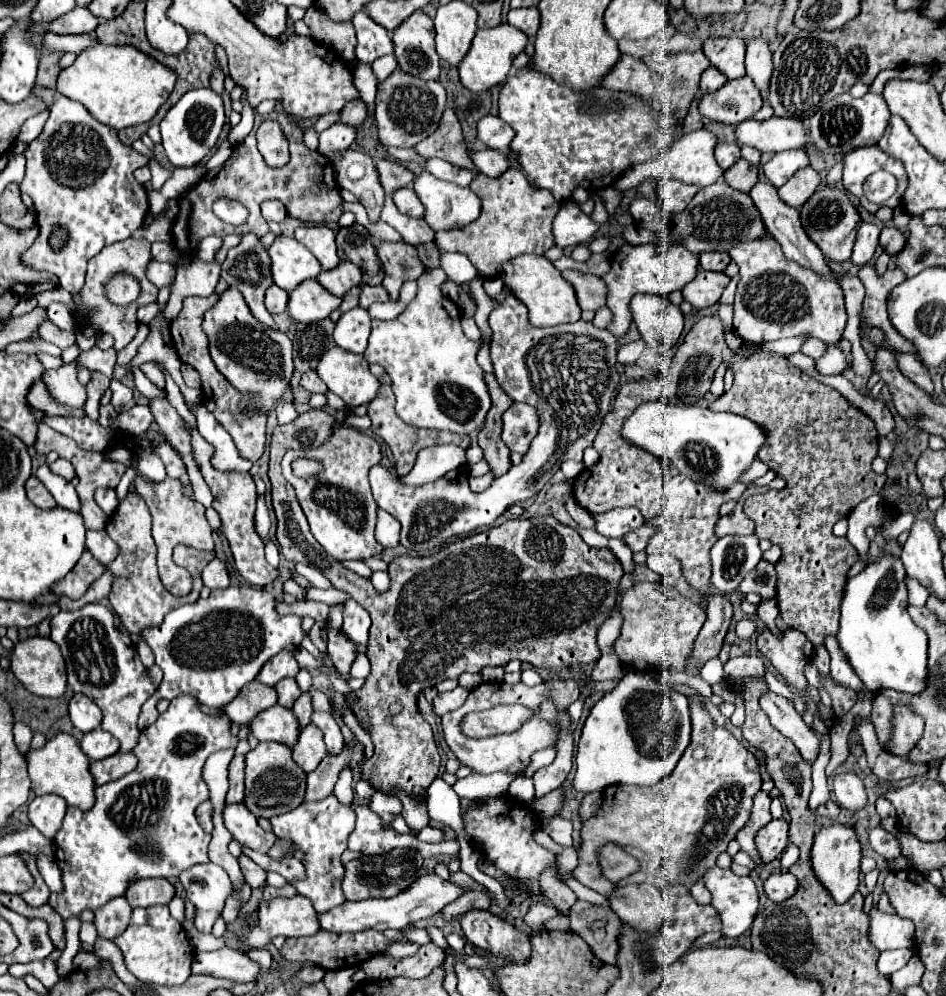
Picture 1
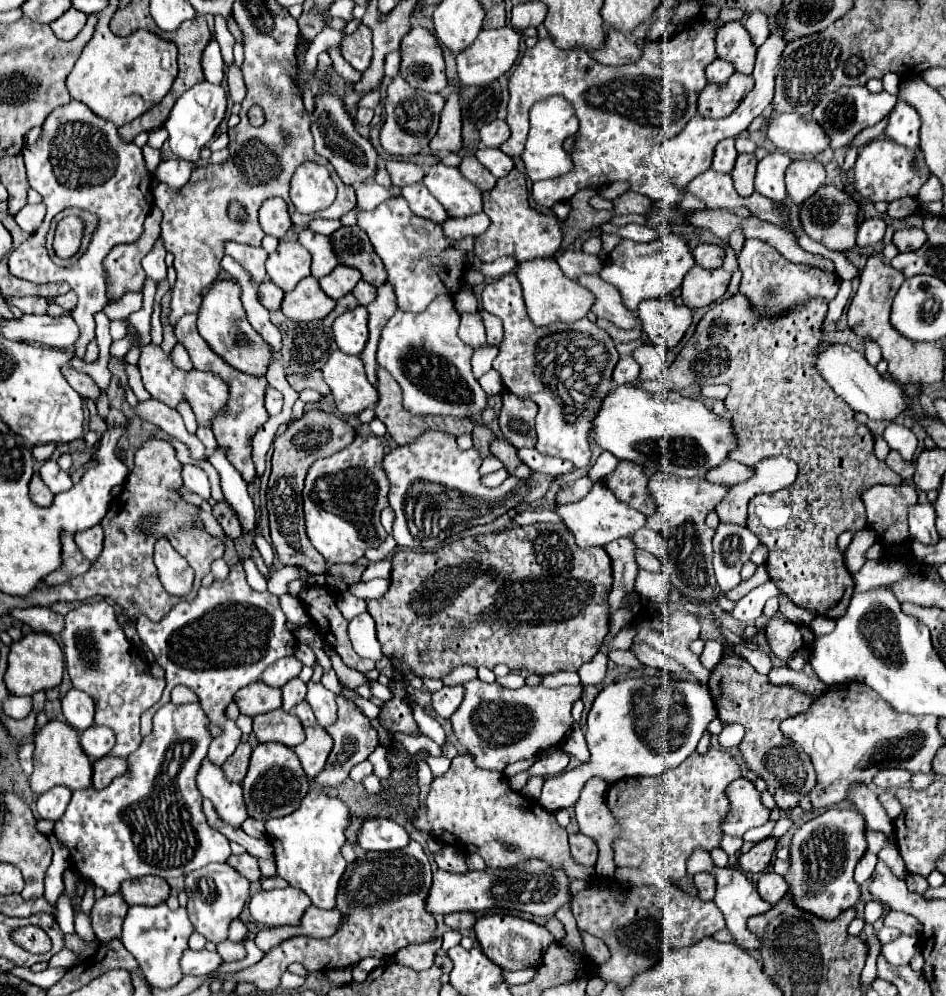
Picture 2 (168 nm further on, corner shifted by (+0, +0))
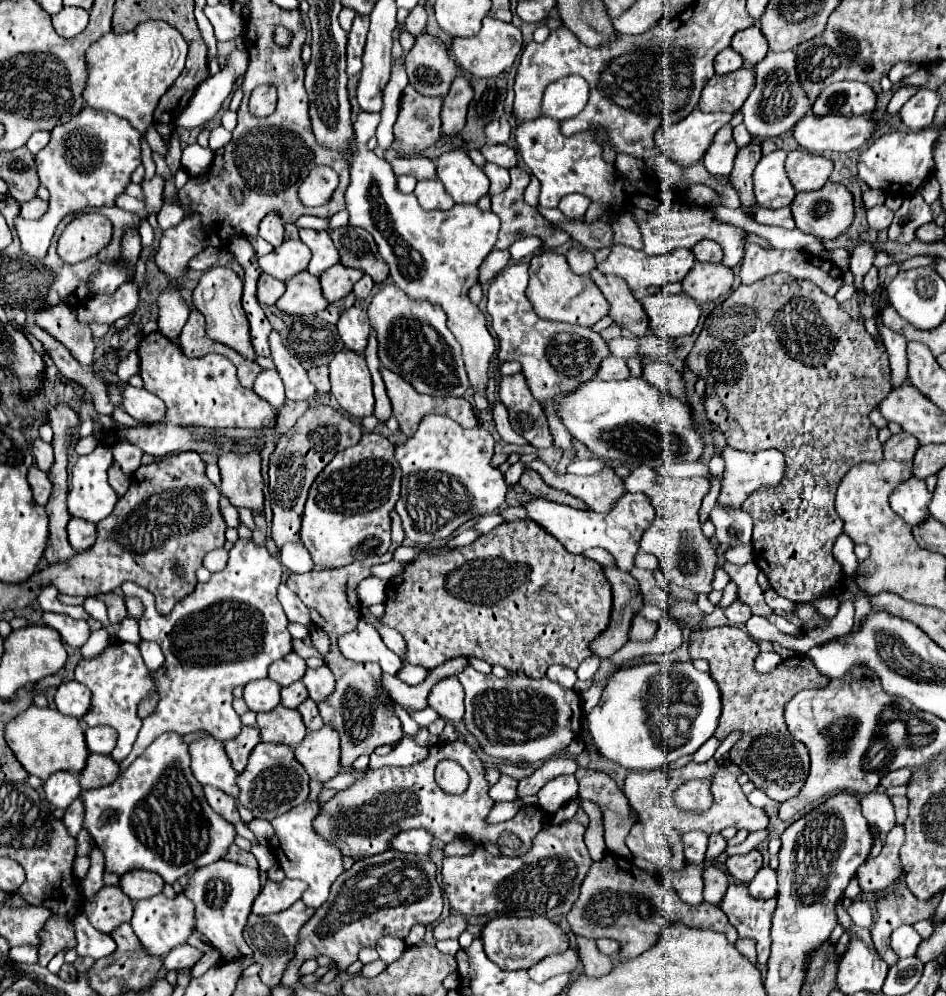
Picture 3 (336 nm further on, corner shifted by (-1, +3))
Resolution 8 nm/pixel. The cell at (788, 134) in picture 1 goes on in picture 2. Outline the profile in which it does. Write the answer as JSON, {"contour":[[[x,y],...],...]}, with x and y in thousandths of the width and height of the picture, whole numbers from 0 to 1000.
{"contour":[[[827,113],[814,121],[810,136],[829,154],[865,156],[877,146],[873,132],[856,115],[852,119],[848,115]]]}

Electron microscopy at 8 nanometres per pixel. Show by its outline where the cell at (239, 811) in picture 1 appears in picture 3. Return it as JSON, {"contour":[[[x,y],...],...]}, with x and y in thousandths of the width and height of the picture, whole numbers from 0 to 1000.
{"contour":[[[221,739],[217,743],[204,745],[200,749],[200,755],[202,755],[202,773],[210,787],[232,791],[251,803],[253,799],[253,791],[248,785],[251,775],[246,773],[236,753],[236,747]]]}

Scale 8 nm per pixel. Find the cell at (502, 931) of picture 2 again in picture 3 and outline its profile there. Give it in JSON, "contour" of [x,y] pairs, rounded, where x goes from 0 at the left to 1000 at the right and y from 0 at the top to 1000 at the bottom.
{"contour":[[[525,920],[511,930],[508,944],[513,950],[513,958],[532,974],[557,974],[570,964],[582,958],[597,956],[601,952],[599,938],[587,926],[574,920],[563,920],[563,922]]]}

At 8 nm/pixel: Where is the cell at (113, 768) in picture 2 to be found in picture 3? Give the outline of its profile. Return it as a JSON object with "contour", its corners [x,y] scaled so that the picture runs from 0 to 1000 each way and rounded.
{"contour":[[[94,757],[92,769],[86,775],[86,791],[105,791],[117,787],[128,775],[128,769],[117,761],[117,759],[105,759],[105,757]]]}

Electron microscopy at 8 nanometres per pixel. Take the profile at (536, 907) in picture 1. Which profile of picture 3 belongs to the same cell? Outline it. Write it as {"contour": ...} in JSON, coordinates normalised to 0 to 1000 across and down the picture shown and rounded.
{"contour":[[[609,940],[610,950],[612,950],[612,960],[616,966],[616,974],[623,982],[635,982],[646,976],[646,964],[629,952],[629,944]]]}

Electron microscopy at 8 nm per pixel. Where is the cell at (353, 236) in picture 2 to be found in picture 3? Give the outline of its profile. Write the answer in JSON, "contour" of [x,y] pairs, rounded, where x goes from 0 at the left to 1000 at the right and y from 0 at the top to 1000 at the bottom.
{"contour":[[[375,227],[354,229],[350,233],[350,241],[354,243],[360,255],[363,267],[384,271],[394,279],[394,283],[407,283],[411,279],[409,263],[401,257],[396,241],[392,241],[388,231]]]}

